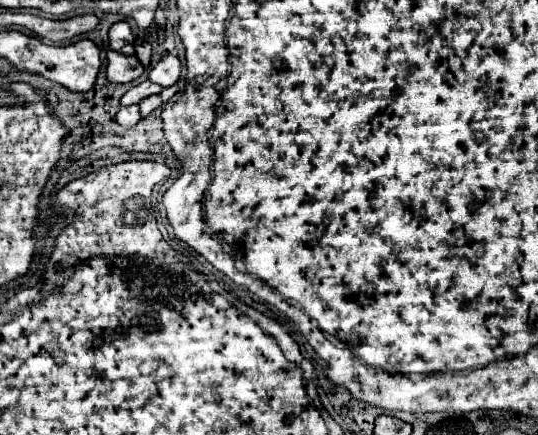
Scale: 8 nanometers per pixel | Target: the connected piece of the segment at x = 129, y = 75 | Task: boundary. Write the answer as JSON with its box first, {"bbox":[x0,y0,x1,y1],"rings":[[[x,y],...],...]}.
{"bbox":[107,52,145,84],"rings":[[[107,52],[107,80],[113,84],[125,84],[137,80],[145,68],[135,56],[125,56],[119,52]]]}

